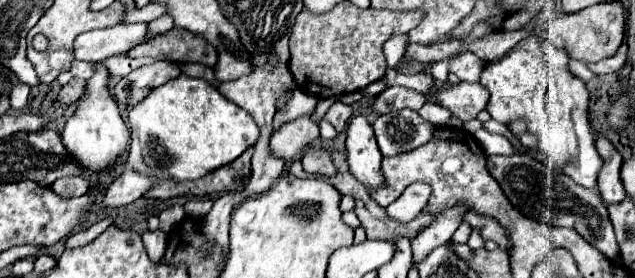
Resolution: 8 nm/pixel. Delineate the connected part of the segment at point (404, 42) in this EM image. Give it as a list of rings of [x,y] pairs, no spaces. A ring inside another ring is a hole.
[[[395,35],[392,36],[383,45],[383,53],[386,57],[387,66],[396,69],[397,64],[403,57],[408,45],[408,35]]]

